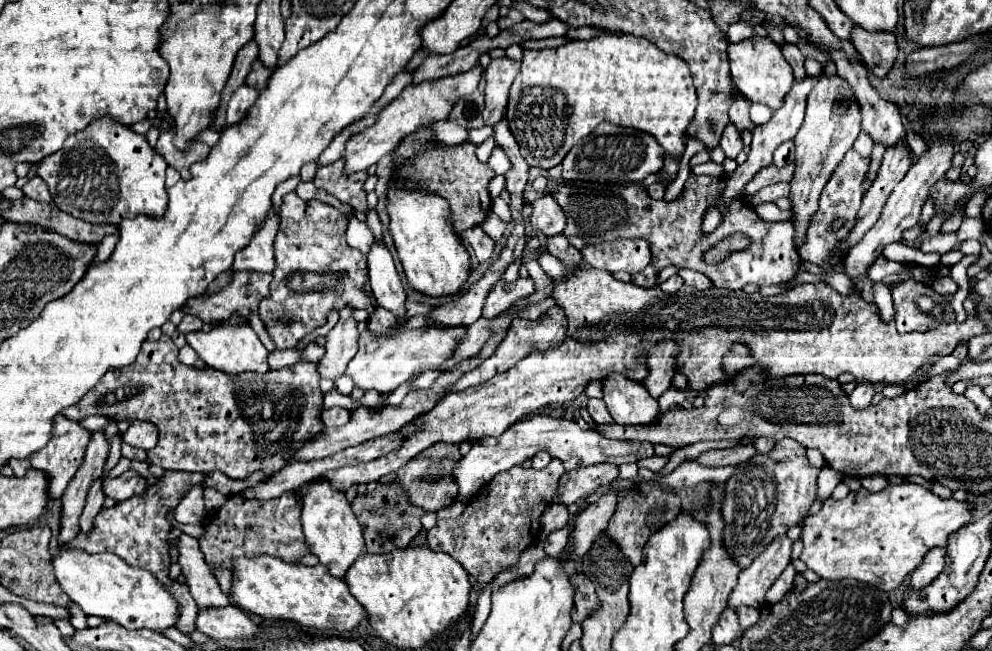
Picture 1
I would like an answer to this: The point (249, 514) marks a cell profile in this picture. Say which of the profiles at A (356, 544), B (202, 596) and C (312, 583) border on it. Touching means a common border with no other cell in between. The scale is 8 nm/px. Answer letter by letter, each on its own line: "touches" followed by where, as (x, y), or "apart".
A: touches (301, 529)
B: touches (203, 554)
C: touches (261, 554)

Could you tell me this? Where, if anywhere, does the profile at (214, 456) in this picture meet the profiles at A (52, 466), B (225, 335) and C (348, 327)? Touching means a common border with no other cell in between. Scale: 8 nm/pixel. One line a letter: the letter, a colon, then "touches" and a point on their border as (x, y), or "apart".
A: touches (69, 418)
B: touches (220, 371)
C: touches (318, 371)

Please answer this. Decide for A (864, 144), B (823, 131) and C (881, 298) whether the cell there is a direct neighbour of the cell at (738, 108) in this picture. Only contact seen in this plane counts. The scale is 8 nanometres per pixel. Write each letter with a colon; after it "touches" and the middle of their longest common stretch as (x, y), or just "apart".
A: apart
B: apart
C: apart

